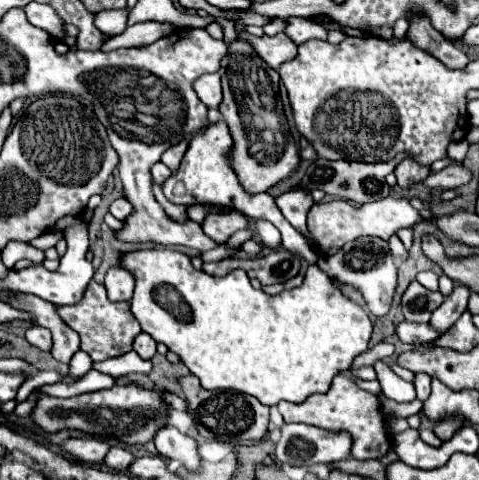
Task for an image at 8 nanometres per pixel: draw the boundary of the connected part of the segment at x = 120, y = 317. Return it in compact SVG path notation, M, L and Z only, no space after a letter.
M94 280L88 284L84 298L78 304L58 306L58 314L64 318L64 322L72 330L78 332L78 336L82 340L82 350L94 362L130 352L134 336L138 336L142 330L130 311L130 304L128 302L110 302L106 296L106 288Z

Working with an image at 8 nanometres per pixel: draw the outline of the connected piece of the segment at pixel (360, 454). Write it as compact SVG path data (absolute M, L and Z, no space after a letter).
M334 376L332 384L330 384L330 390L326 394L312 394L300 404L280 402L278 410L280 410L280 414L284 416L286 422L302 422L302 424L320 426L320 428L326 428L326 430L346 430L346 432L350 432L352 438L354 438L352 456L358 458L358 460L380 458L390 448L386 428L384 428L384 418L380 414L378 396L358 388L352 380L348 380L344 376Z

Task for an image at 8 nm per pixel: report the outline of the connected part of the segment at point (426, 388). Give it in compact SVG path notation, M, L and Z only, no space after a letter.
M416 374L414 386L416 386L418 400L424 402L424 400L430 396L430 376L428 376L428 374Z

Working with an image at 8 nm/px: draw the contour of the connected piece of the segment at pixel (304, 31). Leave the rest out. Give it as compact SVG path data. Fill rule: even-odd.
M288 18L288 28L285 28L284 32L294 44L302 44L310 38L326 40L328 36L324 26L314 22L312 18Z

